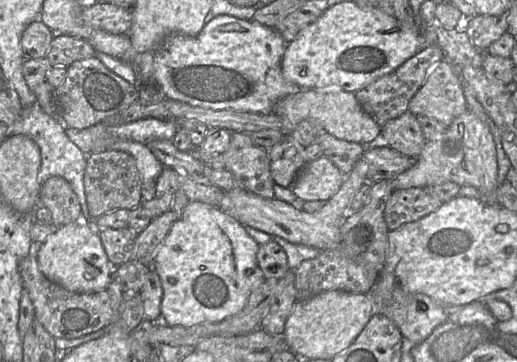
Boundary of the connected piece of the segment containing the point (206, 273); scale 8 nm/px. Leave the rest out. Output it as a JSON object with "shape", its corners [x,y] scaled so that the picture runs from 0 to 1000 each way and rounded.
{"shape":[[[368,555],[356,586],[329,630],[309,677],[290,743],[308,760],[315,793],[311,831],[313,881],[327,901],[373,901],[420,892],[460,867],[474,845],[485,807],[509,782],[511,757],[497,724],[501,677],[474,627],[422,572]]]}

